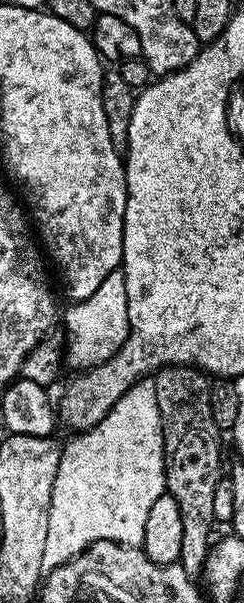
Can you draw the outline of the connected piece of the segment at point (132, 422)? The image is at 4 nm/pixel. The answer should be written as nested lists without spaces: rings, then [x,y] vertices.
[[[152,379],[139,380],[131,385],[128,392],[119,398],[111,410],[100,420],[96,426],[72,437],[74,440],[62,447],[59,458],[59,470],[55,474],[55,486],[51,490],[51,519],[47,521],[47,542],[43,549],[43,566],[46,573],[51,573],[59,566],[63,566],[68,560],[74,560],[85,548],[90,548],[97,540],[106,540],[116,544],[126,544],[132,548],[141,548],[143,542],[143,530],[147,526],[147,514],[151,511],[151,505],[161,496],[166,495],[165,486],[165,443],[161,433],[161,415],[157,405],[157,386]]]

